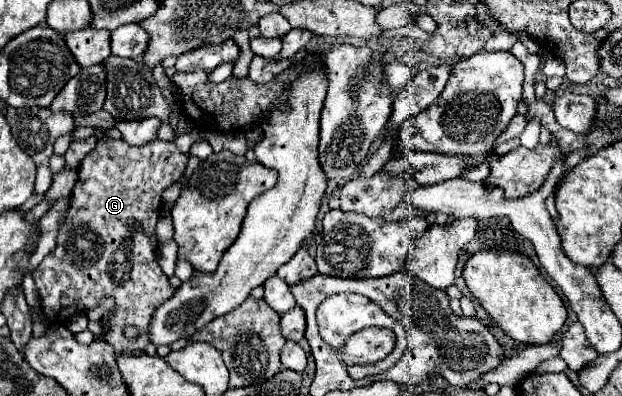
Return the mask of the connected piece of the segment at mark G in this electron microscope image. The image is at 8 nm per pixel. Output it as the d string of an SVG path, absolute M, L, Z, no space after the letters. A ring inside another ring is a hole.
M98 140L96 148L82 160L78 168L78 182L72 190L68 216L58 232L58 246L32 272L40 292L42 312L52 326L64 324L72 316L84 314L102 304L106 298L112 298L114 306L102 316L102 320L112 318L106 338L108 344L112 344L116 352L142 352L148 346L148 322L152 320L156 306L172 298L172 292L176 292L156 258L158 210L162 206L162 192L182 178L188 158L190 154L182 154L174 142L152 140L148 146L128 146L124 140ZM124 326L138 326L140 336L134 342L128 342L122 336Z

